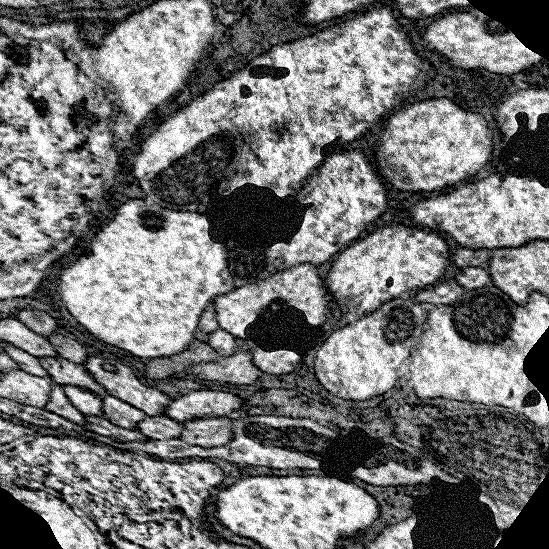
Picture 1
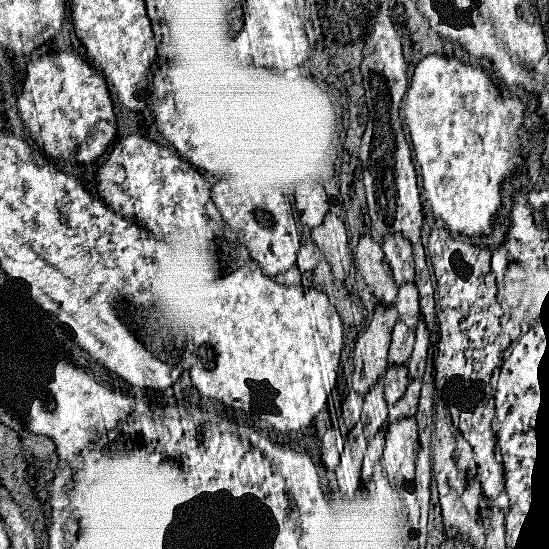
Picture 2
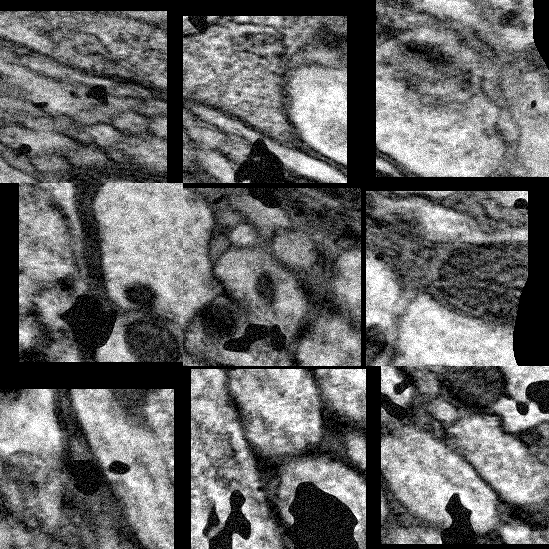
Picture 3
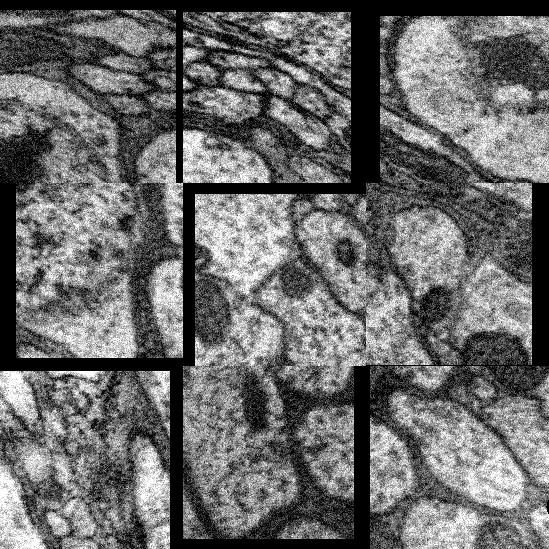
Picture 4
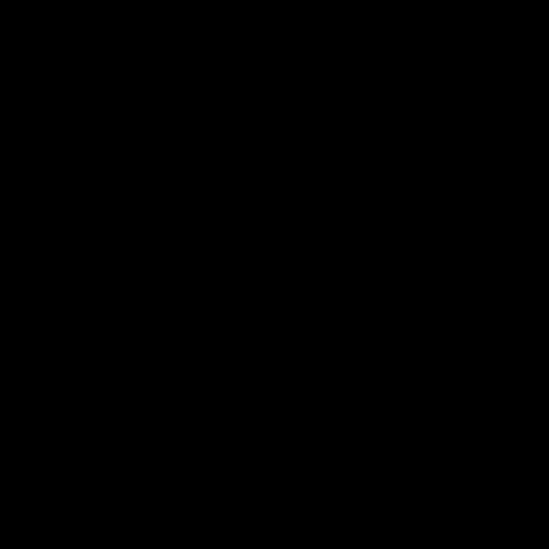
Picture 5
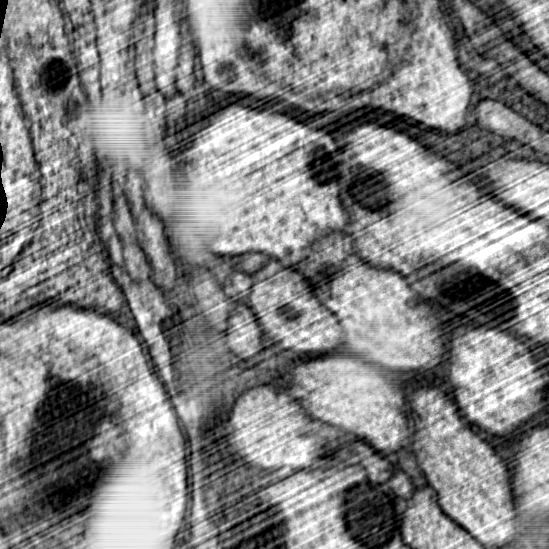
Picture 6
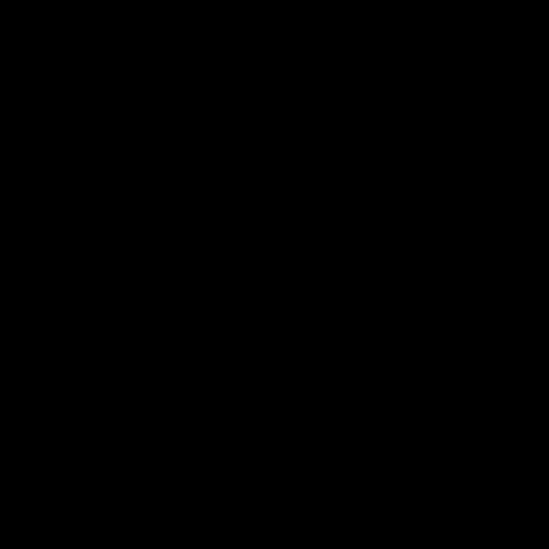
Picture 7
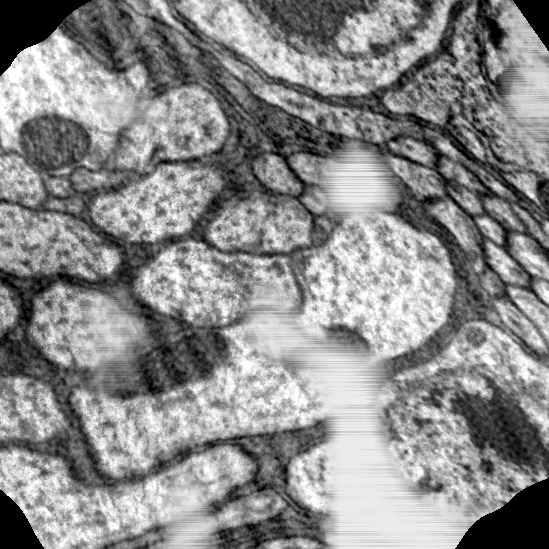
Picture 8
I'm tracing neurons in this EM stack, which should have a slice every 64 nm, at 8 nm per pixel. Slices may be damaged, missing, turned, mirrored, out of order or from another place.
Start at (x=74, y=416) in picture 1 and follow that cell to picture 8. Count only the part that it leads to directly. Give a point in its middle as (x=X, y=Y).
(x=535, y=263)

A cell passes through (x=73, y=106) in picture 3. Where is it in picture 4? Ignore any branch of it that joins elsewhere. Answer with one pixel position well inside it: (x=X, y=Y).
(x=136, y=37)

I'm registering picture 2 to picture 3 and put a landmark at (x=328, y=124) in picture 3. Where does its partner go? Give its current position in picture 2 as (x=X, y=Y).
(x=457, y=196)

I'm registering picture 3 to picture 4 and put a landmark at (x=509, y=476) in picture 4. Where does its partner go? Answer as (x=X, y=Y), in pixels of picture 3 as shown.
(x=476, y=493)

